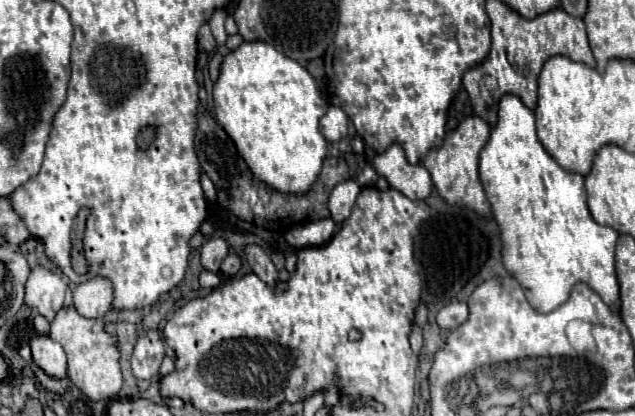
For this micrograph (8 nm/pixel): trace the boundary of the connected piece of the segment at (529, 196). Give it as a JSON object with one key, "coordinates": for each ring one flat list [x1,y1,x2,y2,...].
{"coordinates":[[503,96,499,102,499,120,491,128,489,142,481,150,479,176,491,204,495,222,501,232,501,260,511,276,517,276,527,302,541,314,561,306,575,284,585,282,593,288,613,312,619,312,619,282,615,274,615,244,619,234,597,224,587,208,585,178,575,172,565,172,541,146,535,134,535,116,517,96]]}

